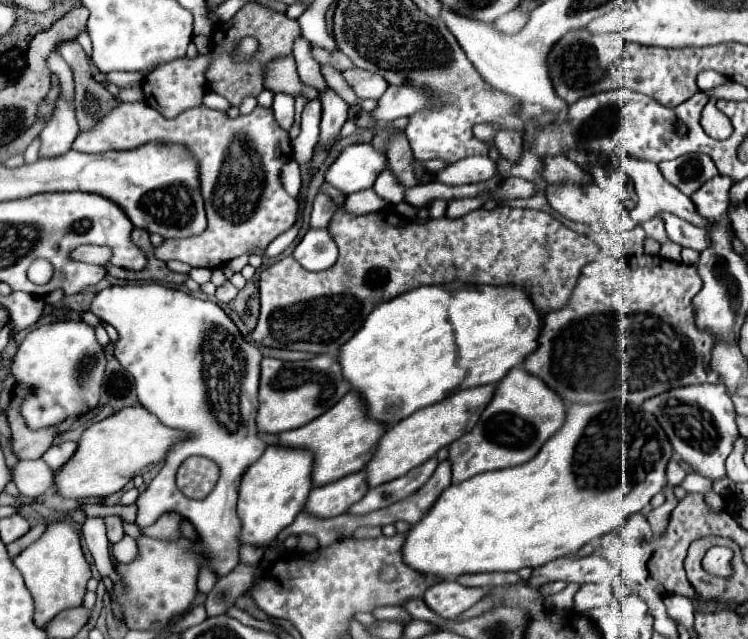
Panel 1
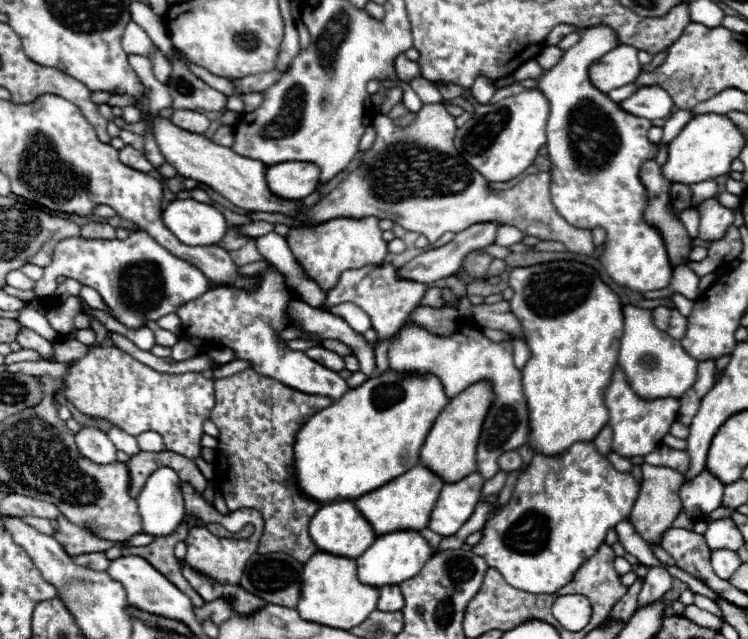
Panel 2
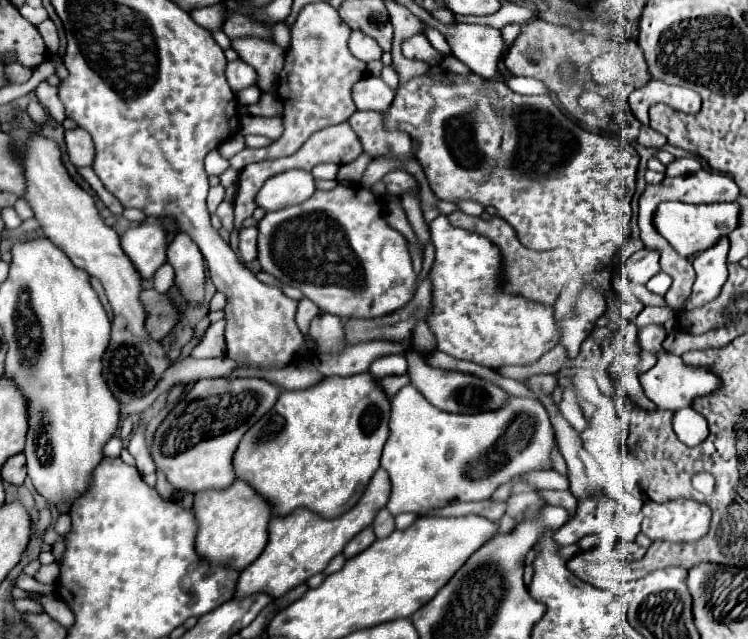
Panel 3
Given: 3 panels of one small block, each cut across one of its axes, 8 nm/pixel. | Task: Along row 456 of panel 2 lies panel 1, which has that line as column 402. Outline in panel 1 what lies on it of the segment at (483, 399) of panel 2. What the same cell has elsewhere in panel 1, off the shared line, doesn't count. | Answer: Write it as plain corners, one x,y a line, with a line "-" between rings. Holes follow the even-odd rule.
488,384
484,388
470,388
464,392
458,392
456,396
450,396
448,400
442,400
440,404
432,404
428,408
422,408
420,412
414,412
412,416
404,418
396,426
388,428
386,434
378,442
378,450
370,464
366,466
368,472
368,486
380,486
384,482
390,482
394,478
400,478
408,474
412,468
424,464
426,460
434,458
436,452
454,440
462,438
472,430
482,414
482,410
488,406
496,390
496,384

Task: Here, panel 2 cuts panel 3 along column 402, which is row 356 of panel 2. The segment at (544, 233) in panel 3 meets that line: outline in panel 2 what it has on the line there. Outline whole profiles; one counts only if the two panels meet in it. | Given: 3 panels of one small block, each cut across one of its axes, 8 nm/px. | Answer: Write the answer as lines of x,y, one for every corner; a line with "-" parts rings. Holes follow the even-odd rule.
114,346
92,348
62,376
62,388
66,400
82,414
106,418
130,436
156,432
170,452
186,458
200,456
202,424
214,408
214,382
200,372
162,374

